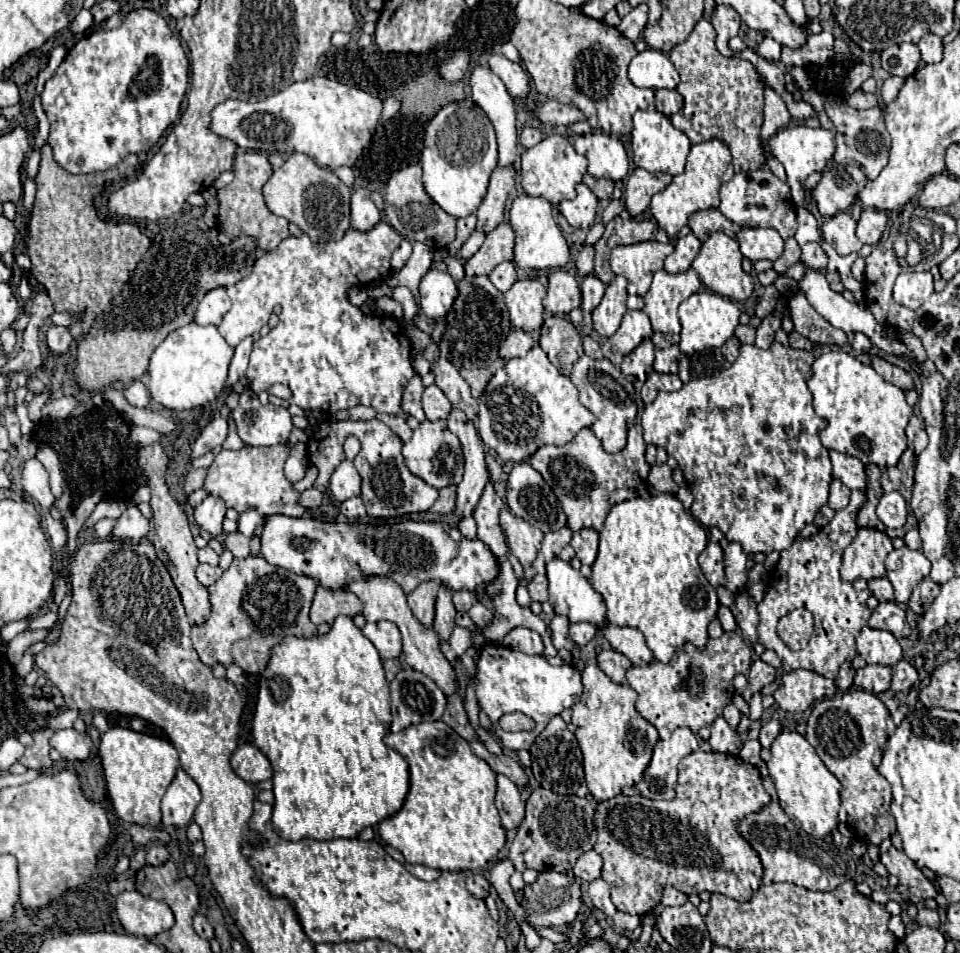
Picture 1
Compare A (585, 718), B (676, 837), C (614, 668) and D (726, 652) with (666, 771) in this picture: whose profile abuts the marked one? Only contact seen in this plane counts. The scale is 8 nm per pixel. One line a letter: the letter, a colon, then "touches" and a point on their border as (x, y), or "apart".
A: touches (648, 764)
B: touches (676, 781)
C: apart
D: touches (679, 727)

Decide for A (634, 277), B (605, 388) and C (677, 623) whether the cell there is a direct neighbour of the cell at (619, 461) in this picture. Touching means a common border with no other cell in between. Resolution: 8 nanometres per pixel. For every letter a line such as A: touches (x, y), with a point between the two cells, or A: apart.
A: apart
B: touches (601, 443)
C: touches (605, 519)

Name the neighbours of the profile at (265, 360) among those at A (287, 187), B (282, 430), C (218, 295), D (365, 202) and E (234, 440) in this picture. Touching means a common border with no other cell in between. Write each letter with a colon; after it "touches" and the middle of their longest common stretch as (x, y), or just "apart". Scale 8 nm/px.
A: touches (324, 242)
B: touches (278, 405)
C: touches (230, 306)
D: touches (369, 229)
E: apart

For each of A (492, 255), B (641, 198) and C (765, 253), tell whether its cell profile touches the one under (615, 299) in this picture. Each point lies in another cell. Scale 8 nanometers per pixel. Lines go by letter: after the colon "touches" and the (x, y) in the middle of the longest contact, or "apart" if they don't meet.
A: apart
B: apart
C: apart

